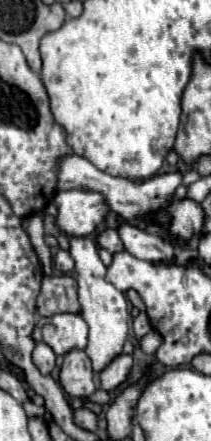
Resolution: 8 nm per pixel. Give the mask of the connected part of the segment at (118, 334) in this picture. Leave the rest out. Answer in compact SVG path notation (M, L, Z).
M71 236L69 238L69 254L75 260L75 272L79 282L79 302L81 302L81 316L89 324L89 344L85 348L87 356L93 362L93 370L99 372L99 368L105 368L119 352L123 352L123 342L127 338L127 298L121 290L117 290L111 282L107 282L103 266L99 258L99 250L95 240L83 236Z

